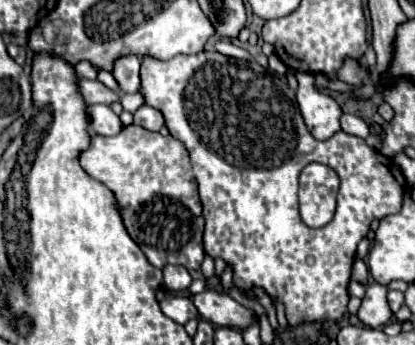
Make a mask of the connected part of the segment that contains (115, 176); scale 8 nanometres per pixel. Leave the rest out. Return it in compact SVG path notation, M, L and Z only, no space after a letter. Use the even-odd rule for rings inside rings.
M128 125L118 135L112 135L112 137L92 135L90 147L80 153L80 165L90 177L104 183L114 193L118 201L118 211L120 211L120 217L124 221L128 235L140 245L146 259L154 267L176 263L186 269L200 269L200 263L204 259L202 203L200 203L198 183L192 173L188 151L178 139L174 139L172 135L164 137L160 133L148 131L138 125ZM156 197L158 197L158 209L148 209Z

